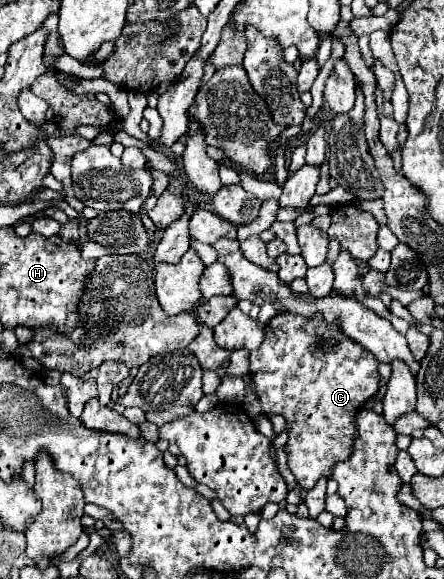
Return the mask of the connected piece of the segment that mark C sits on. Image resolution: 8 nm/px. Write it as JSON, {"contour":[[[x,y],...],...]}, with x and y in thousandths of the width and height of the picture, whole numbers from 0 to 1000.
{"contour":[[[660,541],[619,544],[597,565],[597,589],[588,603],[565,610],[565,655],[579,672],[592,710],[628,713],[646,724],[651,762],[642,765],[651,810],[664,820],[664,831],[682,845],[700,845],[714,834],[714,824],[741,824],[741,810],[791,782],[791,765],[800,751],[800,717],[818,696],[849,679],[854,668],[854,623],[822,599],[782,585],[773,575],[755,572],[732,554],[709,554],[705,547],[669,547]]]}

